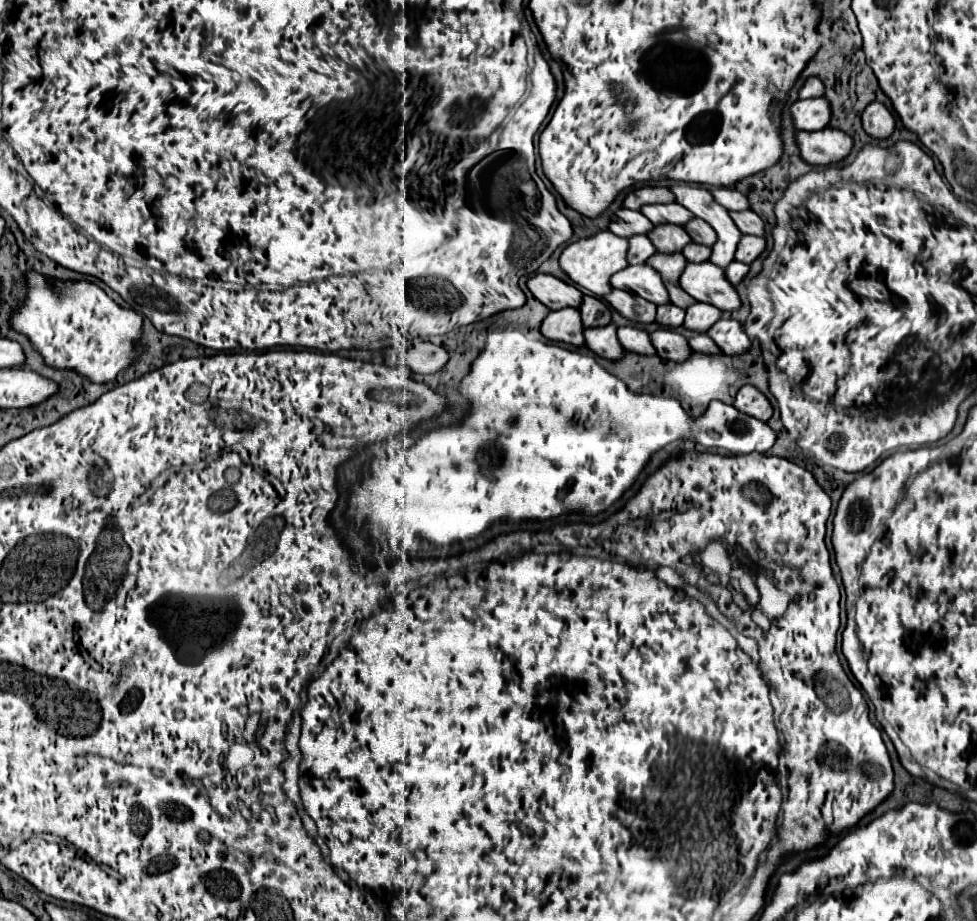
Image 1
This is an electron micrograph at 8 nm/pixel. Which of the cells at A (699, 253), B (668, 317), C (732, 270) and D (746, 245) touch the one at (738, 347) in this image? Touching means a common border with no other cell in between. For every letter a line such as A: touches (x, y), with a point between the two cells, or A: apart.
A: apart
B: apart
C: apart
D: apart

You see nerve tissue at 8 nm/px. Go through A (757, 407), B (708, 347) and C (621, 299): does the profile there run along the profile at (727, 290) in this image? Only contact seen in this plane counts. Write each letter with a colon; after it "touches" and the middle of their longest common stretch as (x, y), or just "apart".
A: apart
B: apart
C: apart

